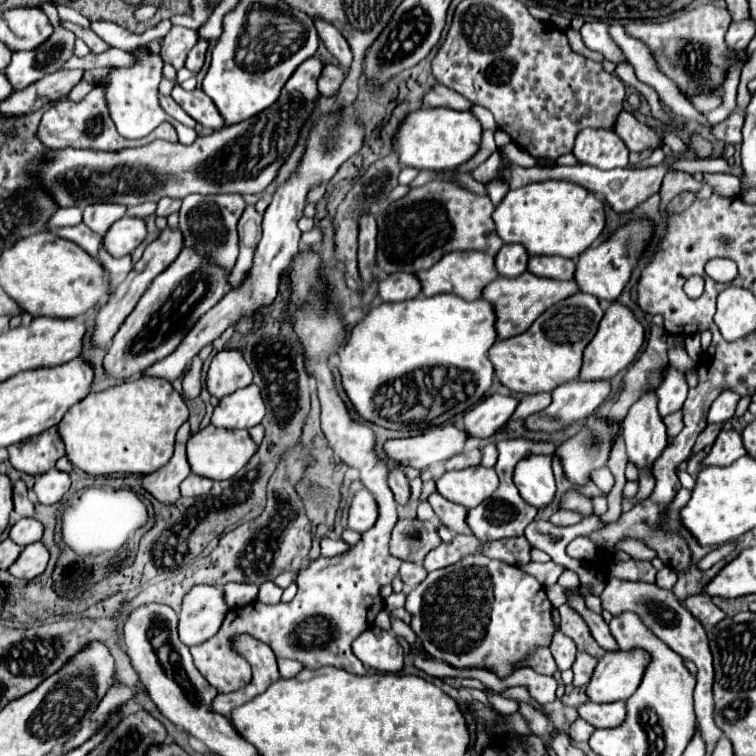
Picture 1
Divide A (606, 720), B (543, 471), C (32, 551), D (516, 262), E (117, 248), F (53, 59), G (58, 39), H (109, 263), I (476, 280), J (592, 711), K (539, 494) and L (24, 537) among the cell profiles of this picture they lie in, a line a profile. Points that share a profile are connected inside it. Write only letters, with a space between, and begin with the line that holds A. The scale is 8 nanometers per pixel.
A J
B K
C
D
E
F G
H
I
L

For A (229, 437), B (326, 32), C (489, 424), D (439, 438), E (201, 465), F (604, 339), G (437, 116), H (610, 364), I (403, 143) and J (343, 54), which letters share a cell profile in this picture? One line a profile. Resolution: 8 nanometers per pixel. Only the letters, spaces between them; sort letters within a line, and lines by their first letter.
A E
B J
C
D
F H
G I

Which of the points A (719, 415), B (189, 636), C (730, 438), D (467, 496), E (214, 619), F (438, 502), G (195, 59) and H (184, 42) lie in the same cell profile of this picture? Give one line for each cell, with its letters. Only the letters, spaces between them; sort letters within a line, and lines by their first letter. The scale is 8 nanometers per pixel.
A
B E
C
D
F
G
H

